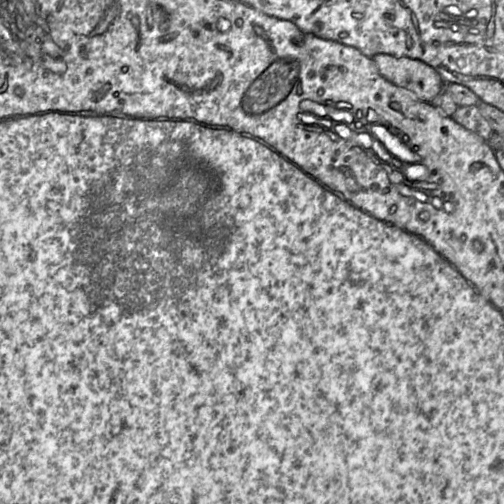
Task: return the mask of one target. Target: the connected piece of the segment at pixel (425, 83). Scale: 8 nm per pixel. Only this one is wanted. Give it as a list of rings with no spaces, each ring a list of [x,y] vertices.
[[[385,53],[369,56],[384,79],[419,101],[432,102],[445,88],[440,74],[420,59]]]

